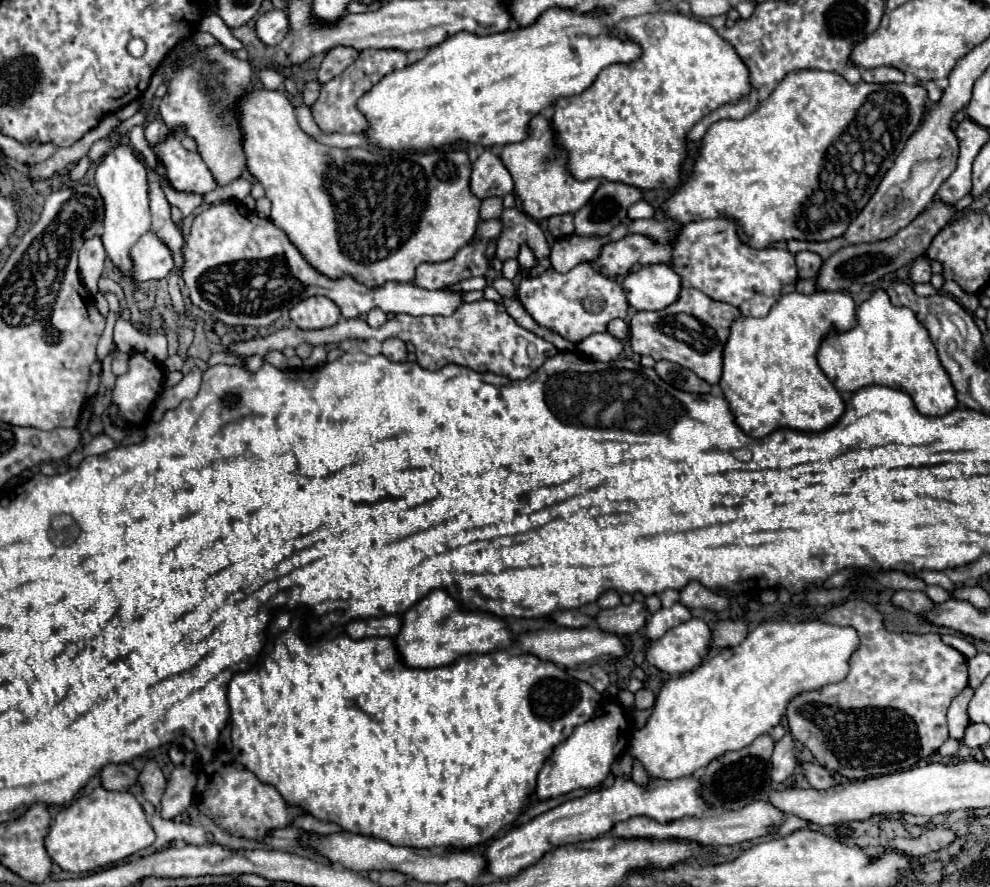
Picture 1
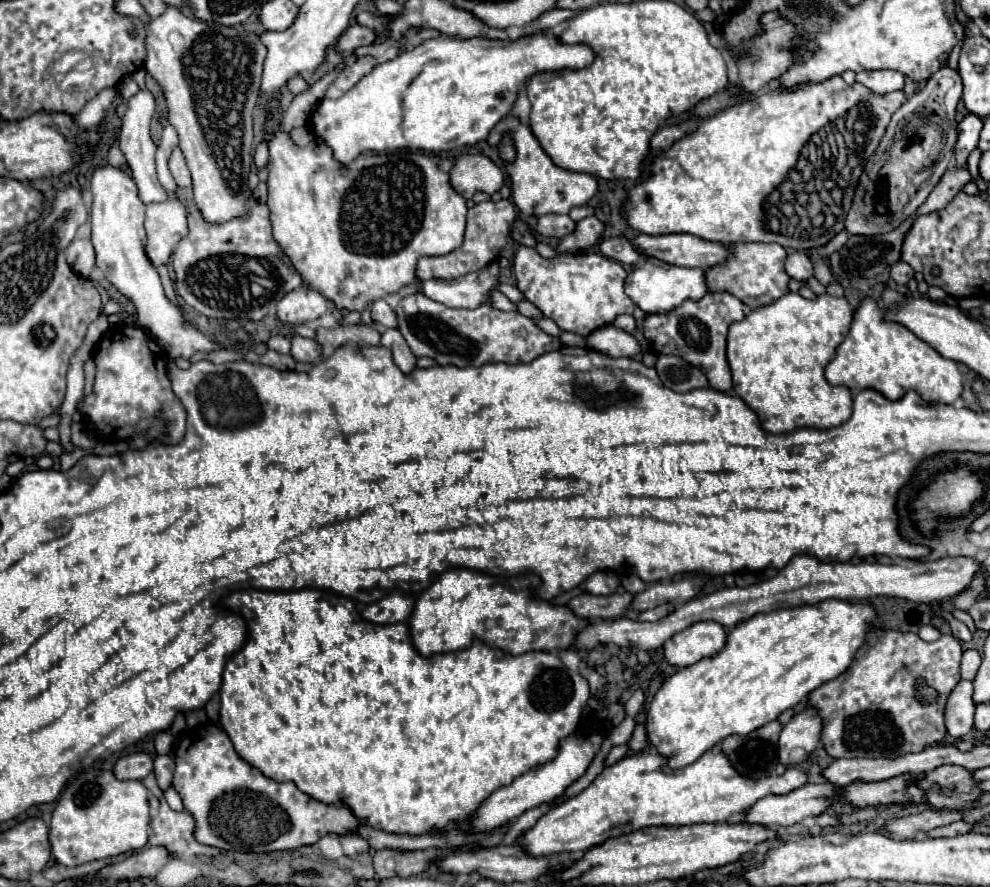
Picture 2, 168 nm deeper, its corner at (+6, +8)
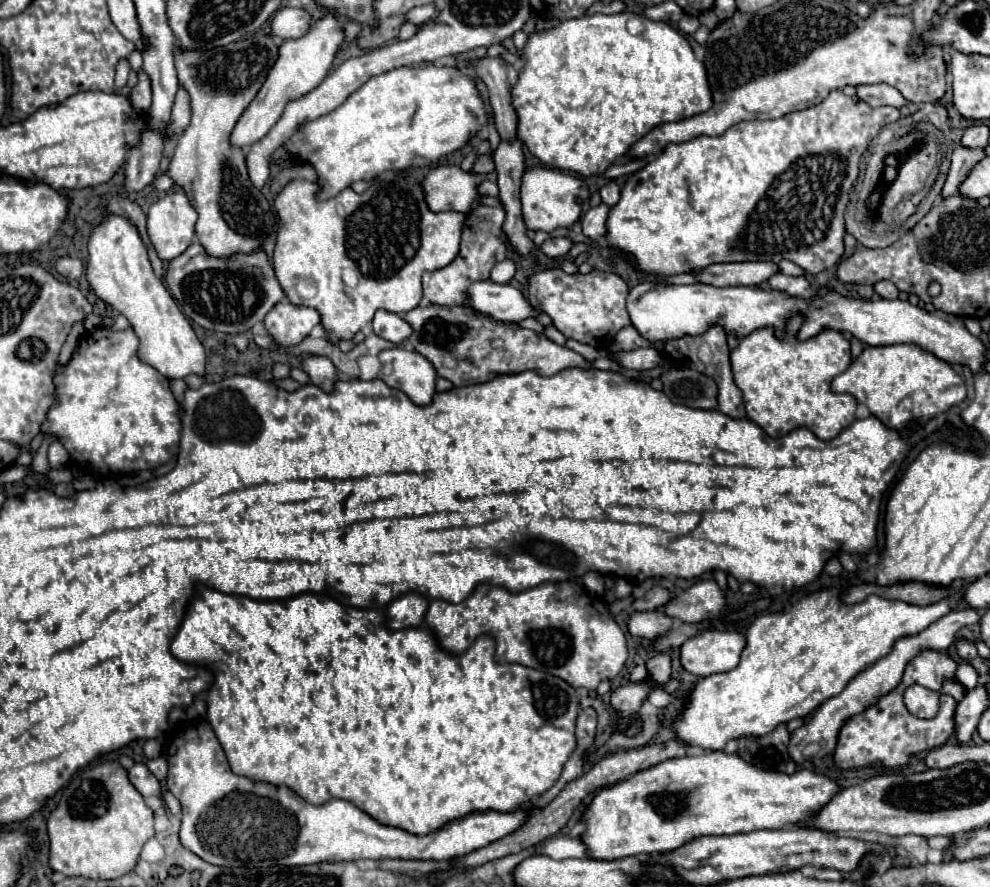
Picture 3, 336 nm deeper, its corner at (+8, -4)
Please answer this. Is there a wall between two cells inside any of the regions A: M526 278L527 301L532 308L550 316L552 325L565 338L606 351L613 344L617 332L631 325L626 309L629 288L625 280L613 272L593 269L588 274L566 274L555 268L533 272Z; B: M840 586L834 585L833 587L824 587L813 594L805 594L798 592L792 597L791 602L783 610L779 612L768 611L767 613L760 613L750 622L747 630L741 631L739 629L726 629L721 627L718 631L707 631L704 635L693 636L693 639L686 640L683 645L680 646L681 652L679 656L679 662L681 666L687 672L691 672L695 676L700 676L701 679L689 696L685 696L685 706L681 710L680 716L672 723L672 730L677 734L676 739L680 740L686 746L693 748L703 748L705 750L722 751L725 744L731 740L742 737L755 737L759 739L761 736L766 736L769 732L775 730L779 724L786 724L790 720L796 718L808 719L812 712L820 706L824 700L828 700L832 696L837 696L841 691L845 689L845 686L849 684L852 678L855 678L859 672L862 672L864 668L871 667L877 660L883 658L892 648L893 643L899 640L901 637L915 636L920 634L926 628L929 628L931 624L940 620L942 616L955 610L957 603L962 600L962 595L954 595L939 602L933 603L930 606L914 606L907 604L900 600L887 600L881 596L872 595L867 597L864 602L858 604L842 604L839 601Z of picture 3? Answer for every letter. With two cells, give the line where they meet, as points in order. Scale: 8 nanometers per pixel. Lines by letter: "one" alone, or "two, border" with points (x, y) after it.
A: one
B: two, border (743, 631), (745, 643), (741, 648), (738, 662), (726, 671), (711, 673), (701, 677)

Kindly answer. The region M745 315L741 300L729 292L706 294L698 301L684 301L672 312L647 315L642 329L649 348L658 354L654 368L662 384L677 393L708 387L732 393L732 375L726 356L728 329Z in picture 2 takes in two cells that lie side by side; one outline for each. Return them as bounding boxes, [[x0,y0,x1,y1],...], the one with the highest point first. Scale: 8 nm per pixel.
[[642,292,746,393],[654,355,710,393]]

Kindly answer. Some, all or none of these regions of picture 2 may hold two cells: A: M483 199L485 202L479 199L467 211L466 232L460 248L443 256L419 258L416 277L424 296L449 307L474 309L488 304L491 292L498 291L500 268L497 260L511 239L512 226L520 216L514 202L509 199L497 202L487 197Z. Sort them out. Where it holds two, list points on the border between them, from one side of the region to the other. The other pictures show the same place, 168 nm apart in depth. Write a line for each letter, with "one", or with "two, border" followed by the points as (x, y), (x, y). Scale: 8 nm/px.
A: two, border (496, 261), (457, 277), (432, 278), (421, 283)

